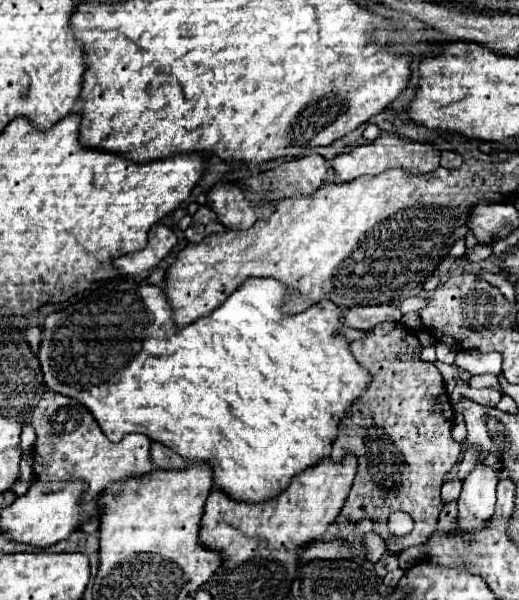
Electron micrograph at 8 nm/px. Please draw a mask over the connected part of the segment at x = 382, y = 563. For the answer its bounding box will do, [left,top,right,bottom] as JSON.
[374,552,398,578]

